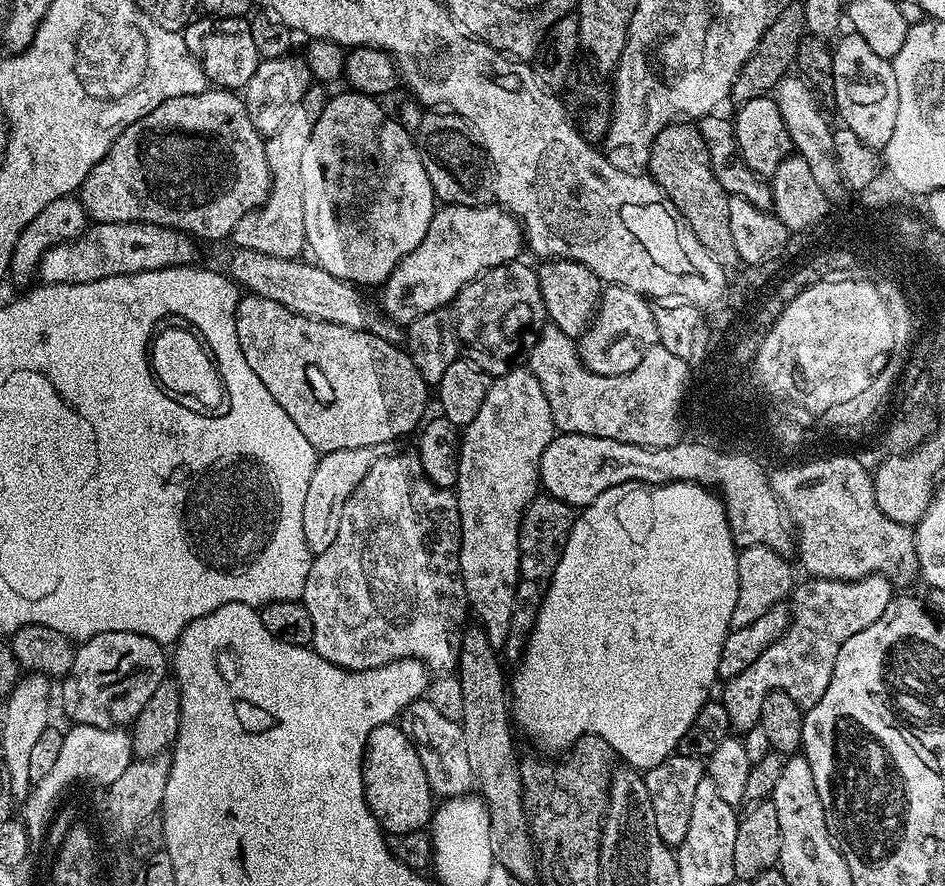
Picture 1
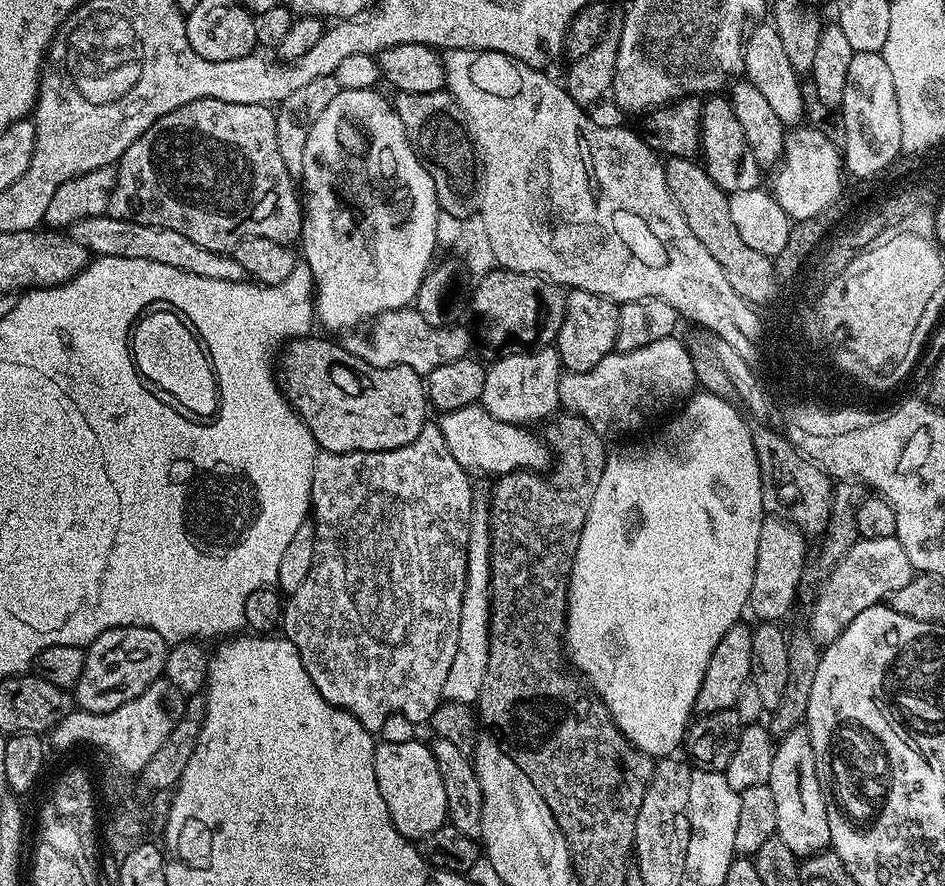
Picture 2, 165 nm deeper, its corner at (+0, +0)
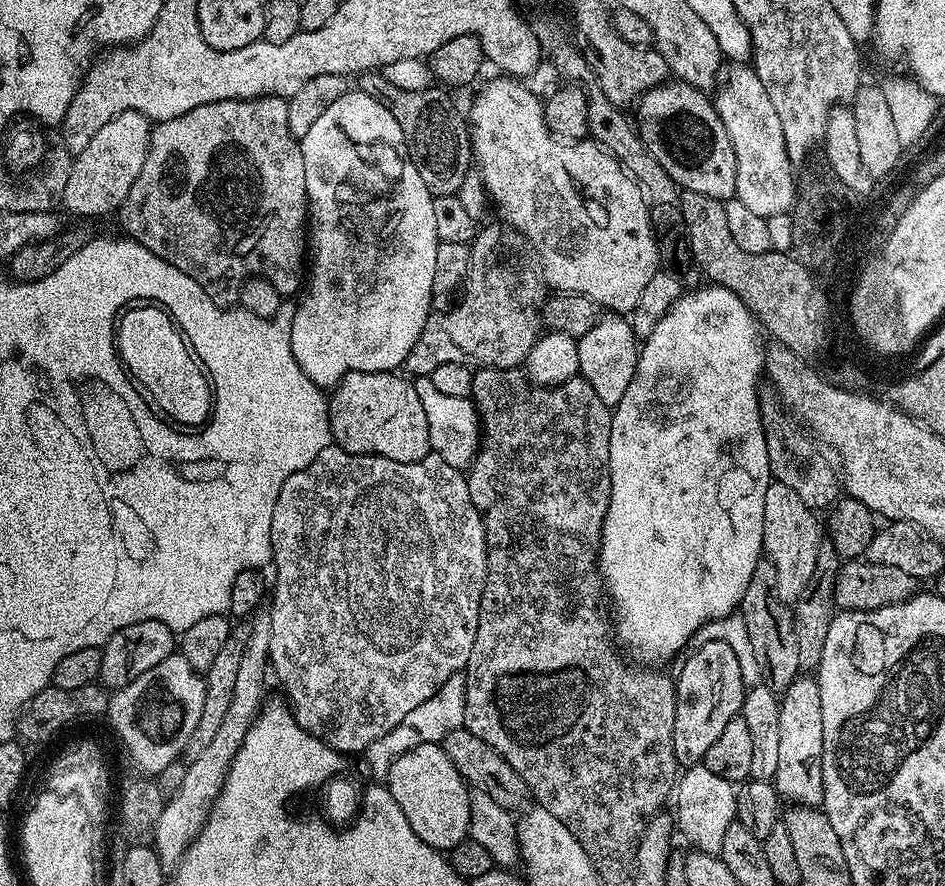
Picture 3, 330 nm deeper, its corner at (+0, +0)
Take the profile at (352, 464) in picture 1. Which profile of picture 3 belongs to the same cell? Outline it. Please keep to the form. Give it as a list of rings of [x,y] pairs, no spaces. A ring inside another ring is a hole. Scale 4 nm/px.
[[[257,611],[252,622],[253,624],[250,624],[248,628],[248,645],[242,652],[242,663],[238,666],[238,675],[234,682],[234,695],[230,698],[230,707],[226,709],[226,718],[222,718],[222,726],[218,726],[218,731],[214,734],[210,746],[206,746],[206,750],[202,750],[202,754],[198,754],[198,758],[187,761],[186,778],[183,780],[178,794],[174,794],[168,799],[168,804],[162,810],[156,823],[154,847],[160,855],[160,865],[165,870],[175,869],[176,865],[180,863],[180,859],[183,858],[184,851],[196,841],[196,836],[207,822],[210,810],[222,790],[226,774],[234,762],[234,754],[238,754],[250,726],[260,715],[262,705],[265,703],[264,679],[270,676],[268,658],[270,618],[268,612]]]

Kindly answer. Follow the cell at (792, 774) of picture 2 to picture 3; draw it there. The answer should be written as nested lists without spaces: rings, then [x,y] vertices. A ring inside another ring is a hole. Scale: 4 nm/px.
[[[800,674],[779,697],[778,770],[774,777],[776,791],[793,805],[820,806],[824,802],[822,786],[822,698],[818,682],[811,675]]]

